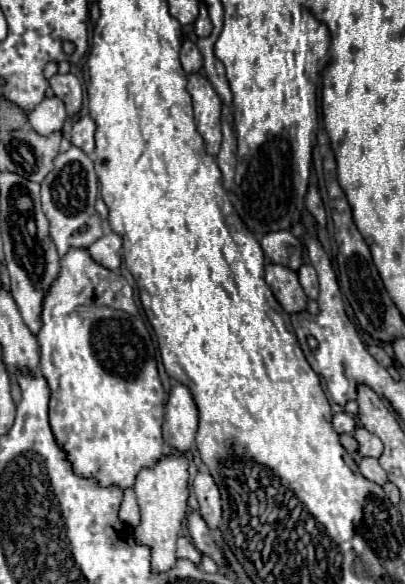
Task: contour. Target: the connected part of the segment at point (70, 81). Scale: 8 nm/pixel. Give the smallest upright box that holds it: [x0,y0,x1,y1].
[49,73,83,117]

